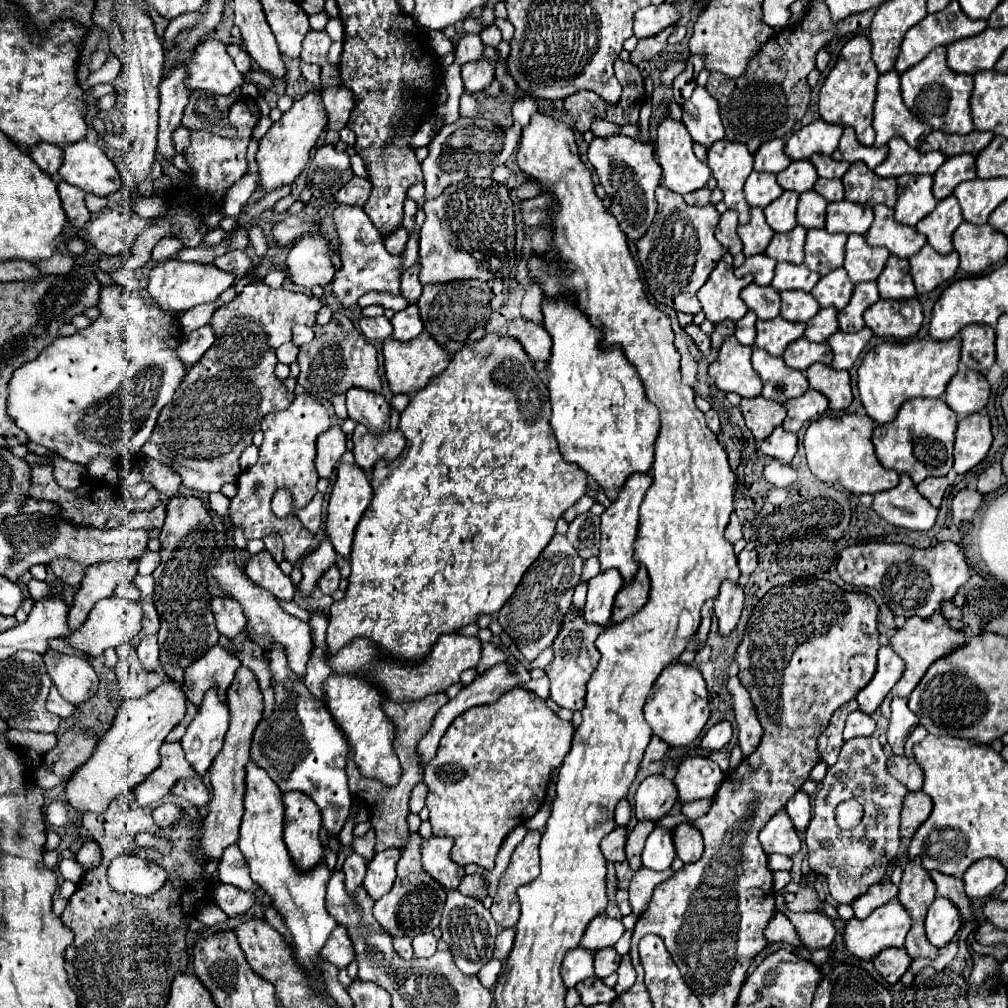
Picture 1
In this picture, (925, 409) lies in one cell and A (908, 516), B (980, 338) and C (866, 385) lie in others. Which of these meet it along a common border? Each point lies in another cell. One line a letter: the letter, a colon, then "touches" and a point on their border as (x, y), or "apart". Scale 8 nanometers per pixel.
A: touches (910, 478)
B: apart
C: touches (903, 403)

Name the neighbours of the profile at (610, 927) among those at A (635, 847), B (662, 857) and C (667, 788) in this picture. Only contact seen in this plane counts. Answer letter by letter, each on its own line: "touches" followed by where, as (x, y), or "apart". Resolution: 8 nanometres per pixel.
A: apart
B: apart
C: apart

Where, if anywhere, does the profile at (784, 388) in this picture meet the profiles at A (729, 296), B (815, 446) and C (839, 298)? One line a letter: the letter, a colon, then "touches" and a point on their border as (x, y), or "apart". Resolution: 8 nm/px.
A: apart
B: apart
C: apart

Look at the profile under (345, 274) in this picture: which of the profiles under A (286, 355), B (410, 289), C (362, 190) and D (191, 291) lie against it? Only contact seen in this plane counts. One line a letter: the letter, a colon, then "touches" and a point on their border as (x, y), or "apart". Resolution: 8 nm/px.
A: apart
B: touches (400, 283)
C: touches (350, 204)
D: apart

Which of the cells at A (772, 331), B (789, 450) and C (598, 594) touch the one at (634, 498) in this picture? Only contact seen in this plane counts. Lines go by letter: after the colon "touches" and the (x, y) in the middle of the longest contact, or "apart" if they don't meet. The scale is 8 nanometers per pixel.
A: apart
B: apart
C: touches (619, 573)

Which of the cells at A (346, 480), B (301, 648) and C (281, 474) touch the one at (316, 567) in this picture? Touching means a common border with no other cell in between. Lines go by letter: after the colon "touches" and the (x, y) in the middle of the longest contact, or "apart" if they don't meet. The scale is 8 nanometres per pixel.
A: touches (331, 544)
B: apart
C: touches (305, 554)

